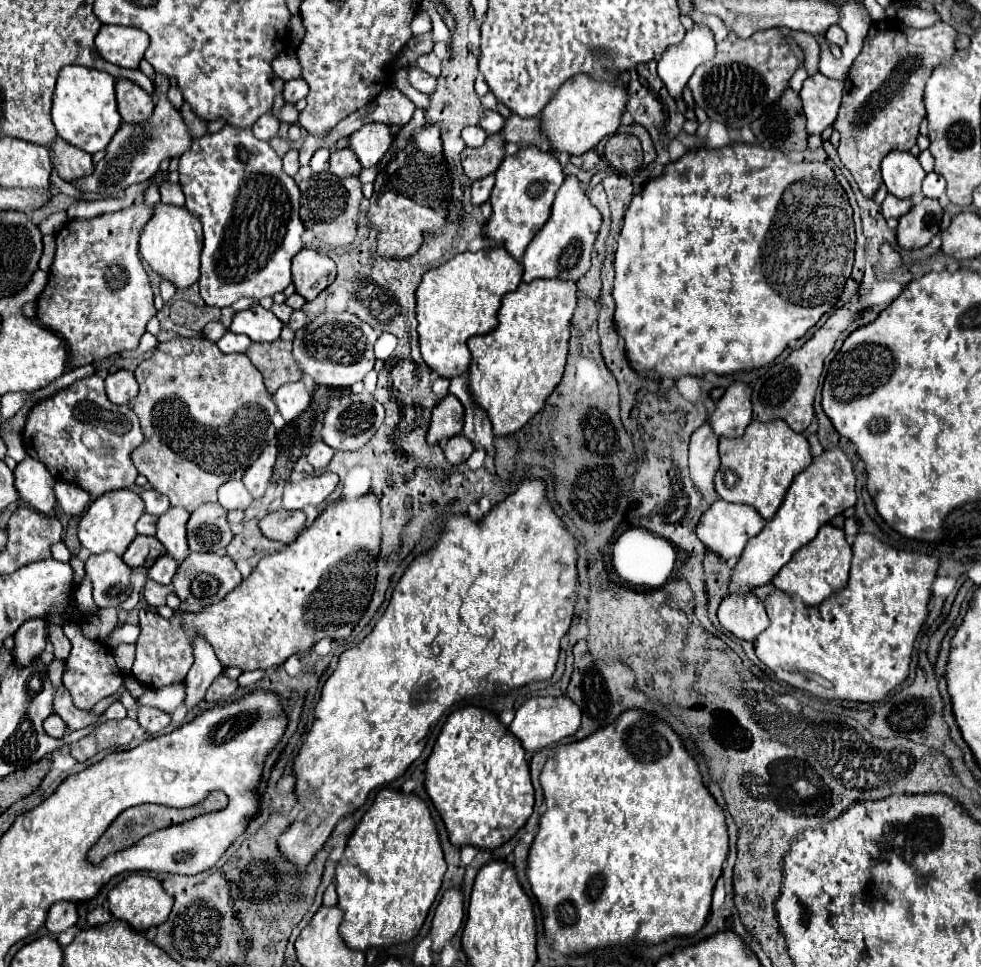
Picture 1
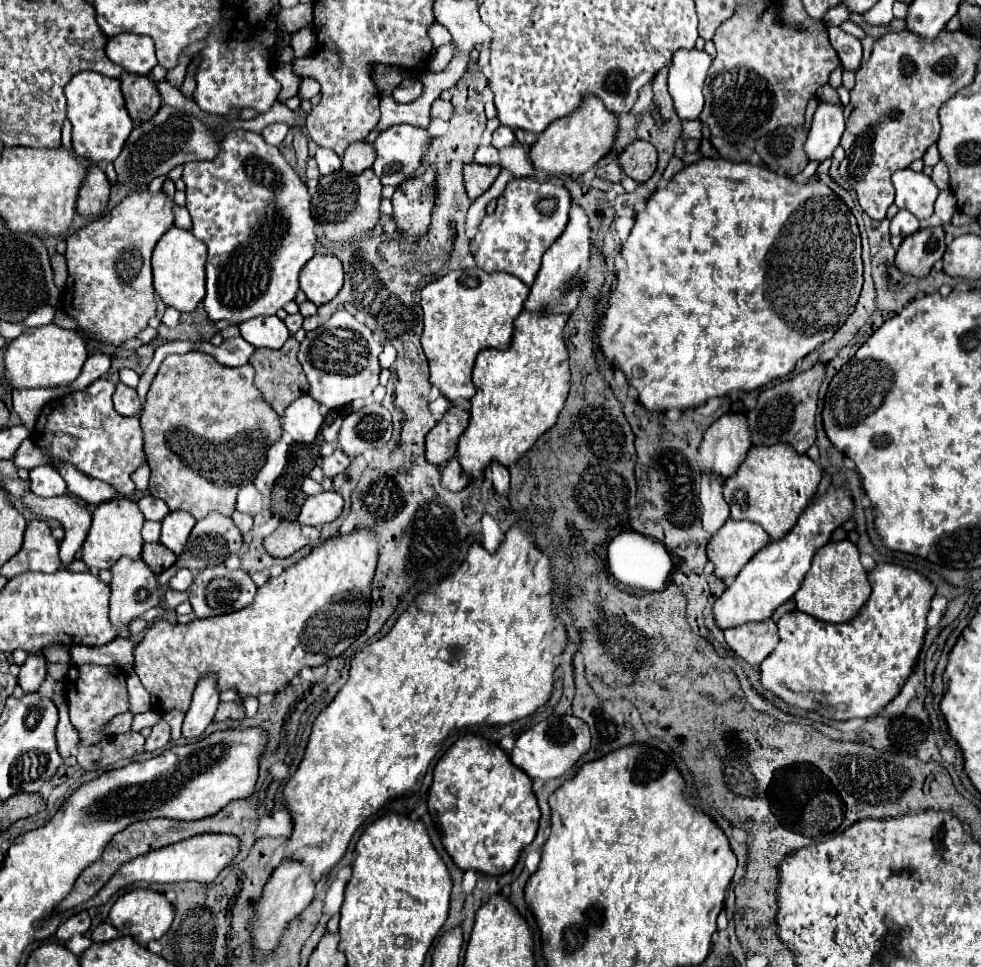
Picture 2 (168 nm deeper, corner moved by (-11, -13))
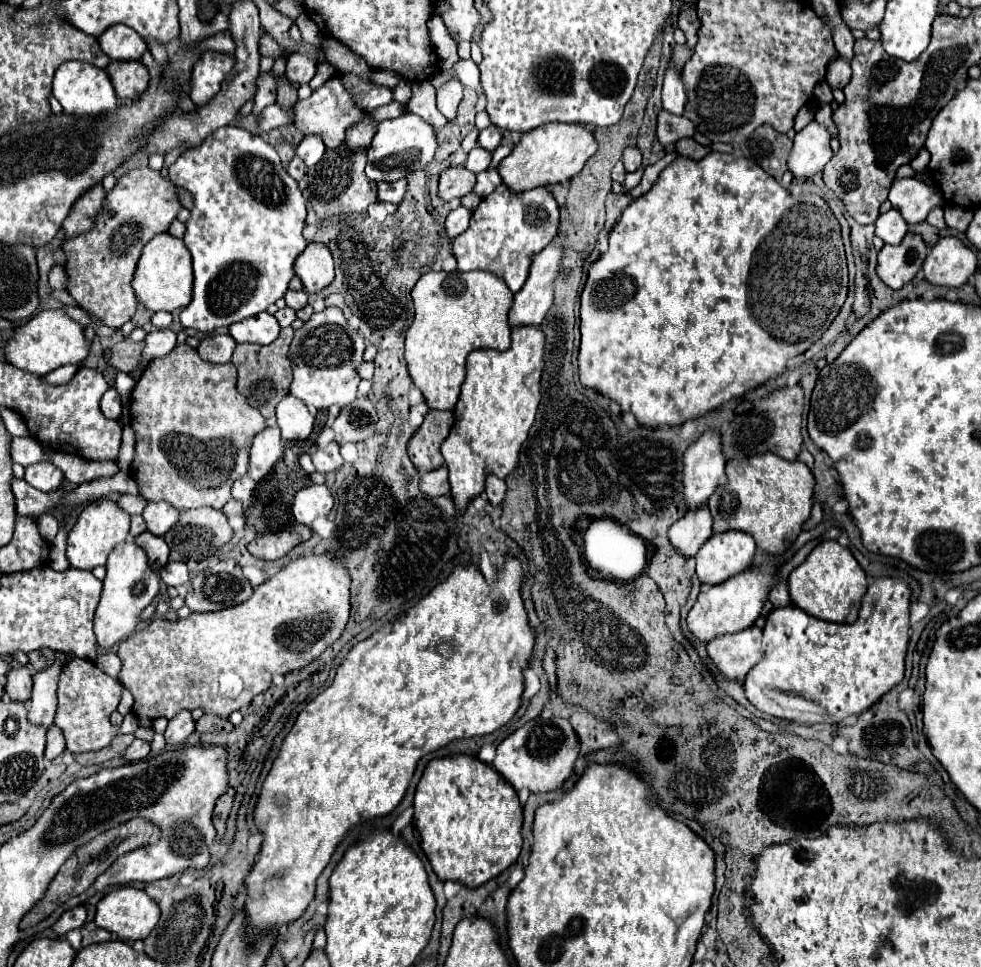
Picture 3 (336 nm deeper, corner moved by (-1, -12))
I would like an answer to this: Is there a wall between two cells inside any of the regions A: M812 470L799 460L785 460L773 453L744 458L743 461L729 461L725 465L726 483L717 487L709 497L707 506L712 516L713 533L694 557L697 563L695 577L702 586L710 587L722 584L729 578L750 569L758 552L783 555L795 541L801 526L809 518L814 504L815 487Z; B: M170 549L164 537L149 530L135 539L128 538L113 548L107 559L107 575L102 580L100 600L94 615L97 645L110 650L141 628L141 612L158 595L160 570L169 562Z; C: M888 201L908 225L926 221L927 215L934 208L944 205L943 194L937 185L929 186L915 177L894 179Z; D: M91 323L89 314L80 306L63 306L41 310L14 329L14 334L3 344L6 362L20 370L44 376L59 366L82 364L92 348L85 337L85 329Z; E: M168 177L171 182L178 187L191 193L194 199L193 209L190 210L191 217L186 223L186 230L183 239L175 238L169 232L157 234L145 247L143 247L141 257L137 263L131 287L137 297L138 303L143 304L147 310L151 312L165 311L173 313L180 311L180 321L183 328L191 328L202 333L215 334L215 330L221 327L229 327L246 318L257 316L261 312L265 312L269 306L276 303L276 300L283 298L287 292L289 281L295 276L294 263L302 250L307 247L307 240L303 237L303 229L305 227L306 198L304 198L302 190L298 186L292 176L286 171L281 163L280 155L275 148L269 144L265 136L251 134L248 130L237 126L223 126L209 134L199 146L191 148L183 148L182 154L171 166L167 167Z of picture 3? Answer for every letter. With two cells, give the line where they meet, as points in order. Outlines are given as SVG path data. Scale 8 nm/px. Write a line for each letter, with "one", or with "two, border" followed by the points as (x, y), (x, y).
A: two, border (714, 533), (729, 529), (745, 531), (755, 542), (757, 552)
B: two, border (134, 539), (146, 553), (148, 564), (158, 574)
C: one
D: two, border (63, 307), (62, 309), (70, 317), (78, 321), (85, 328)
E: two, border (182, 239), (191, 257), (193, 284), (191, 299), (179, 310)

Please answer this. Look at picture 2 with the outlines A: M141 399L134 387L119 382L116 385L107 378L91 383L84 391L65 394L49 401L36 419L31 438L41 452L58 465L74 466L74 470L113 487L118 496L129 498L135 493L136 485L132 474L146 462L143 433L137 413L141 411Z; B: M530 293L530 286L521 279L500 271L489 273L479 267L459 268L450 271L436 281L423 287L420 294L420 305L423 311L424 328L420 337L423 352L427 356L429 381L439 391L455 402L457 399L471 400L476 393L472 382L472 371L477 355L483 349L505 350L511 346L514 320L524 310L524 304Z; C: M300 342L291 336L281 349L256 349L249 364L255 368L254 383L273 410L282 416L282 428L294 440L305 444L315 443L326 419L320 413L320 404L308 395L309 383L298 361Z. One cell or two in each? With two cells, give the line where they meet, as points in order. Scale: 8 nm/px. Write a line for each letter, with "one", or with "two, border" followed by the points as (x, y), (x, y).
A: two, border (116, 385), (111, 397), (113, 406), (121, 414), (136, 416)
B: one
C: two, border (307, 393), (305, 392), (298, 396), (283, 411), (282, 415)

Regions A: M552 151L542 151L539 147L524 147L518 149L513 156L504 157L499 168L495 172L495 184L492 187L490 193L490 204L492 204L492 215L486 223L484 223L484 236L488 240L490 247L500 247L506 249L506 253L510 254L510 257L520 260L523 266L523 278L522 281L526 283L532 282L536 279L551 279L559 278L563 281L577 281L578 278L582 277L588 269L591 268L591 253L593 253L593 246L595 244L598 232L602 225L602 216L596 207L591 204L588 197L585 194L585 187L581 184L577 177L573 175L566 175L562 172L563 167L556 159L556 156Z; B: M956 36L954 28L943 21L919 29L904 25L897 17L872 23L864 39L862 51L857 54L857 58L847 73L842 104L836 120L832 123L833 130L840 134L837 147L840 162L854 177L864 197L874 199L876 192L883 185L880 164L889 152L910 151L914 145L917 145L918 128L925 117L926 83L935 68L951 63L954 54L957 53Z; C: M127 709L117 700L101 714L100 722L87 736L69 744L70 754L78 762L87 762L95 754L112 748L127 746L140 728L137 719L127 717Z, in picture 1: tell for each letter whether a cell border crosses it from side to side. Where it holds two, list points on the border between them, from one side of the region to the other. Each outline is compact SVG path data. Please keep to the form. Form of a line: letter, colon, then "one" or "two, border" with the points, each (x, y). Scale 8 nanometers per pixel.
A: two, border (565, 176), (555, 194), (549, 218), (525, 247), (520, 260)
B: one
C: two, border (127, 717), (108, 719), (99, 724)

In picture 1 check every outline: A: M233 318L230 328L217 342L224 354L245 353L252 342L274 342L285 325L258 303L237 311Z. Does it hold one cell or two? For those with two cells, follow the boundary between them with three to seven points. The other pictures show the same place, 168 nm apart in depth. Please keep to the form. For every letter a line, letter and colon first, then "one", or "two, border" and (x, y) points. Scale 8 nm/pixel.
A: two, border (229, 329), (236, 333), (245, 334), (252, 341)

